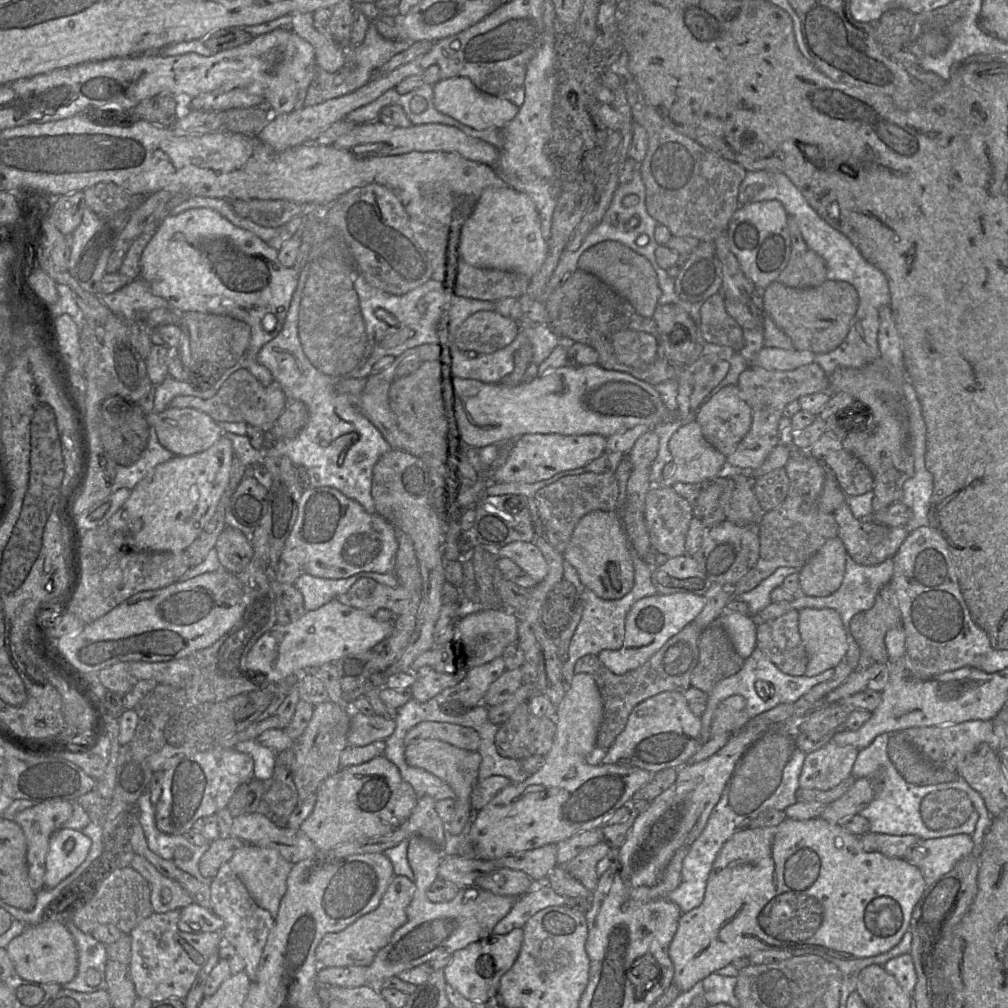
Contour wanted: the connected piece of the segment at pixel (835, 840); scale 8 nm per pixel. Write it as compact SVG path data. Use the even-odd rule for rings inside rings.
M821 817L808 820L786 818L773 827L747 827L735 833L722 846L710 871L702 903L691 911L683 913L679 919L677 931L669 946L669 956L674 965L673 984L681 992L688 991L697 982L734 960L749 957L754 952L762 950L795 950L812 944L821 946L811 947L814 950L843 959L870 957L887 952L899 943L909 929L913 908L926 884L927 881L920 869L905 858L888 857L878 850L866 852L858 836L848 832L840 824L831 823Z

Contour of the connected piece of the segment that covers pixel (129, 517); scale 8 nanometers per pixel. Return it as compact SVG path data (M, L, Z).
M225 436L198 454L174 456L138 482L129 498L105 524L125 534L127 544L134 550L185 551L213 517L229 484L233 457L232 443Z

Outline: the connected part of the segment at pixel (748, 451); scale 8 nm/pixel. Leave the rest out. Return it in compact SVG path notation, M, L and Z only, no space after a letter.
M815 362L787 371L766 370L758 366L748 366L739 375L736 385L741 392L741 397L749 405L752 414L749 432L736 450L727 457L729 468L741 470L759 468L772 449L781 442L779 421L783 417L783 409L788 403L809 394L829 391L828 377Z

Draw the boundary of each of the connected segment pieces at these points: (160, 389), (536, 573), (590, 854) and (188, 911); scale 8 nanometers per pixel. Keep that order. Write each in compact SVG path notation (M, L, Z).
M246 353L234 366L223 371L220 379L208 390L196 390L187 382L181 382L168 376L154 388L154 409L156 413L163 412L169 408L171 400L176 396L195 396L201 399L213 397L220 389L226 379L239 369L247 369Z
M517 541L510 543L500 548L497 551L497 556L512 560L538 584L548 574L547 562L540 549L533 542Z
M601 841L581 851L574 859L570 860L564 868L592 893L599 879L596 871L597 864L607 855L609 850L610 847Z
M191 903L180 910L177 927L185 933L221 932L223 921L210 909Z

